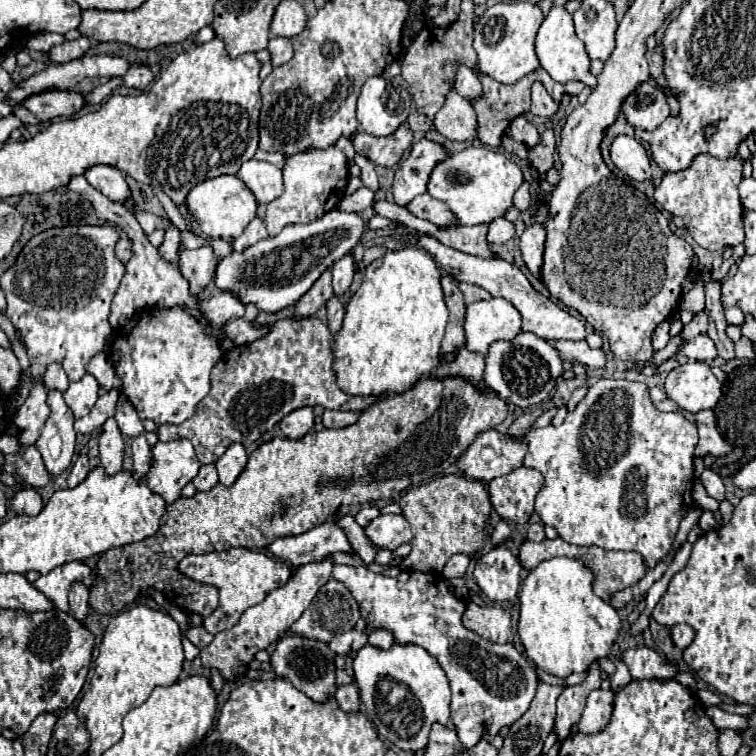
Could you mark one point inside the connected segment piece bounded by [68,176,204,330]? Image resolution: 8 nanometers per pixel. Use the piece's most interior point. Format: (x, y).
(150, 281)

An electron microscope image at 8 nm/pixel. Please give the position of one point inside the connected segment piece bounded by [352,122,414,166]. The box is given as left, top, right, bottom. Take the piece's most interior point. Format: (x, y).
(388, 151)

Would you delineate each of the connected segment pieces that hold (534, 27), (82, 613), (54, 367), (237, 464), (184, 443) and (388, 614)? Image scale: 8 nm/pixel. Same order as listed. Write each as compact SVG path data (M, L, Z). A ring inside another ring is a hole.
M500 2L490 6L476 22L474 50L478 54L480 70L502 84L514 84L522 76L534 72L540 62L534 52L534 38L544 20L542 10L530 2Z
M74 582L72 584L72 590L70 590L70 614L84 622L88 618L88 610L90 610L90 604L88 604L88 588L80 582Z
M52 362L52 364L46 366L46 372L44 372L44 376L42 376L42 382L44 382L44 386L46 386L48 390L54 388L54 390L64 392L64 390L68 388L68 378L66 378L64 368L60 366L60 362Z
M232 444L224 454L222 458L216 462L216 468L218 468L218 476L220 476L220 484L224 486L232 486L236 482L236 478L240 476L240 472L244 470L246 466L246 450L242 444Z
M188 438L168 444L158 442L152 448L152 466L146 484L154 494L162 496L166 504L172 504L180 498L182 488L196 478L198 468L200 462Z
M334 566L332 578L342 582L352 592L352 596L356 598L356 602L360 606L360 614L366 620L366 628L370 632L384 628L394 636L396 644L400 644L400 646L416 644L438 660L438 664L442 666L442 670L446 672L446 678L450 682L450 690L452 690L450 722L456 726L462 750L470 750L472 746L476 746L482 740L484 732L490 732L490 736L496 736L500 732L500 728L512 726L530 708L530 702L532 702L532 698L536 694L536 686L538 686L538 676L536 676L534 666L512 644L494 644L494 642L480 638L472 630L464 628L462 616L464 616L468 604L450 592L442 574L402 570L396 578L392 578L392 576L376 574L368 566L358 566L358 568Z

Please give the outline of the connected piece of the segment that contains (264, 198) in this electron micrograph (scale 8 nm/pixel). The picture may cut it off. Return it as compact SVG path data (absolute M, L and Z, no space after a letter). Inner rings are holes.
M248 160L236 174L254 194L258 204L268 204L282 194L282 170L258 160Z

